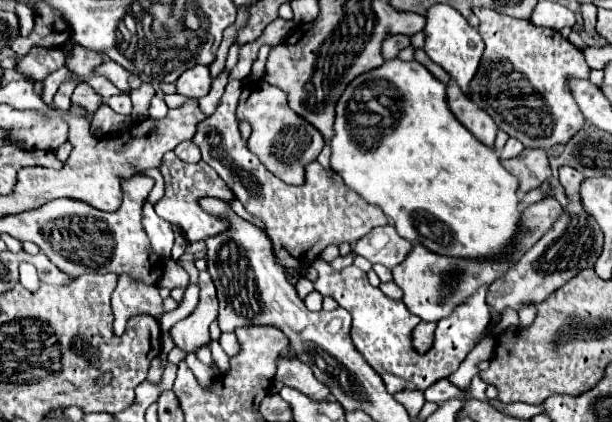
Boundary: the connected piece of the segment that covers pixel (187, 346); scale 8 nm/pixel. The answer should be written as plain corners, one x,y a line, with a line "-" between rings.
207,271
199,273
199,303
195,311
171,327
169,335
173,337
175,347
179,347
185,353
195,353
199,347
207,345
211,341
209,337
209,325
217,317
217,297
215,297
215,285

